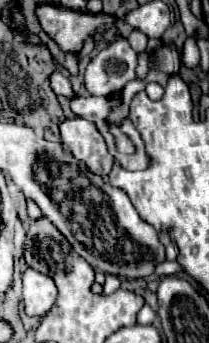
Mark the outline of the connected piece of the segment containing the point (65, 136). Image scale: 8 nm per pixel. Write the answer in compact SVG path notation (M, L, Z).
M84 118L66 120L60 124L62 144L70 150L70 154L84 162L90 172L98 176L108 176L114 164L112 154L106 150L106 142L94 122L88 122Z

